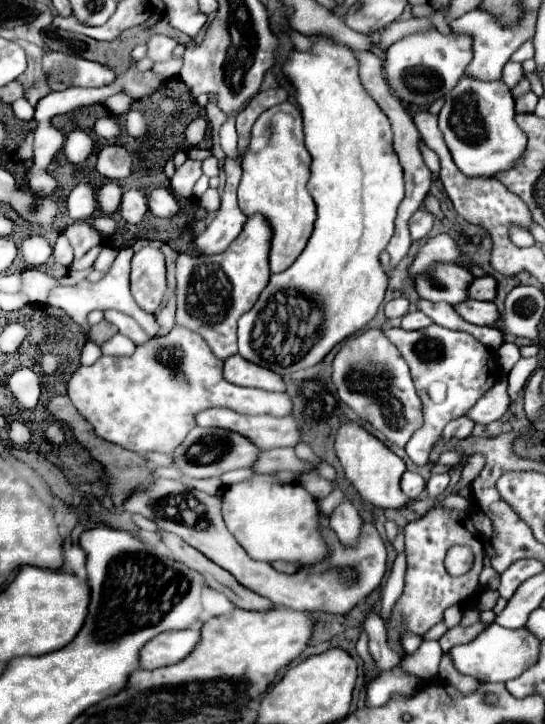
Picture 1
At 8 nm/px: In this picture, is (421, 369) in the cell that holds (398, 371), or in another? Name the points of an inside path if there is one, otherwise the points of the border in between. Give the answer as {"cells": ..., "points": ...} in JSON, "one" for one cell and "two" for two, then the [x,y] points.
{"cells":"two","points":[[384,329],[386,337],[400,350],[402,357],[407,361],[416,391],[422,402],[423,425],[416,432],[413,432],[405,448]]}

